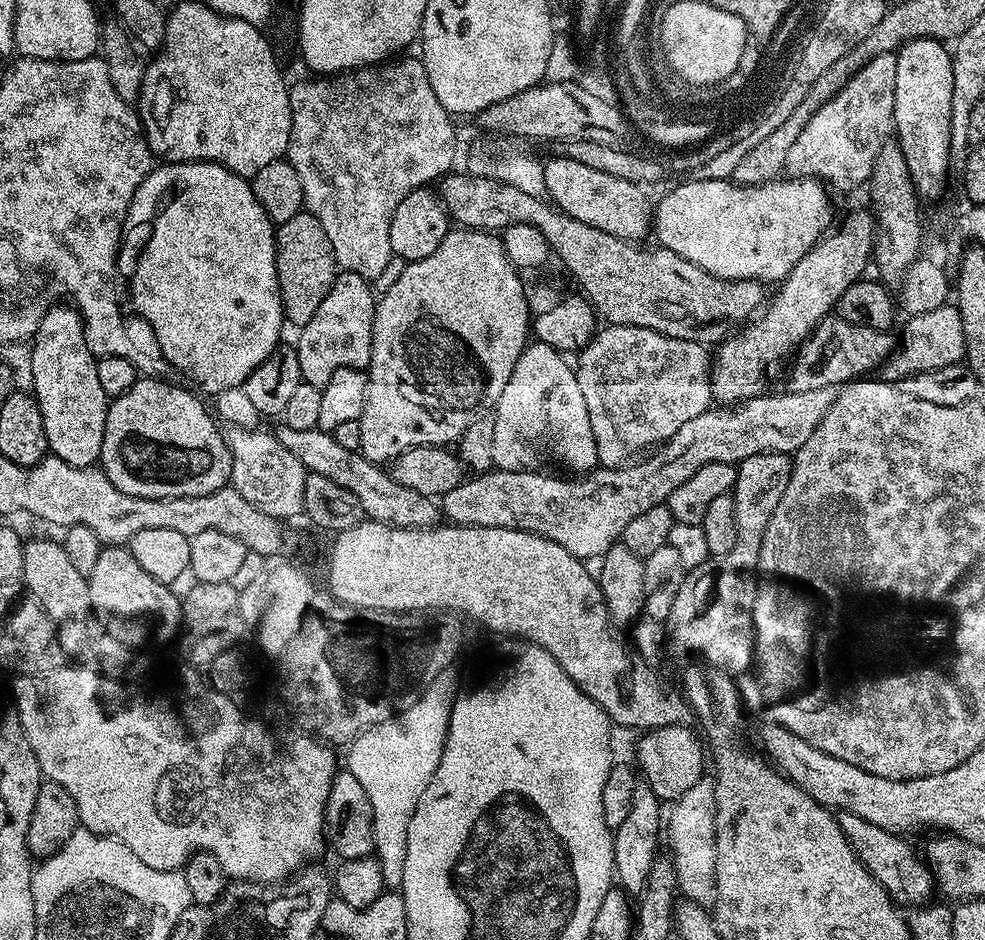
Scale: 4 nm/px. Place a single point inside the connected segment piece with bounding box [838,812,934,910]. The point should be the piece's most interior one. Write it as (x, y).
(904, 874)

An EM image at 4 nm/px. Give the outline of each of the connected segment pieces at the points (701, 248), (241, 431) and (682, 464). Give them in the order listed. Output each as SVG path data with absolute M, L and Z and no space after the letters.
M689 178L685 184L680 184L677 188L670 189L661 198L660 204L658 200L654 208L654 236L660 239L657 240L659 247L670 249L674 254L686 258L686 262L694 262L694 266L698 266L723 280L758 280L761 282L773 280L773 282L779 282L787 278L790 270L794 270L794 266L798 266L801 258L818 241L824 239L826 233L833 227L832 200L828 195L830 195L829 189L815 178L777 178L769 180L767 184L746 184L733 182L732 180L698 180Z
M229 427L224 432L224 440L228 443L228 449L232 455L232 478L231 487L238 490L238 494L242 494L242 498L246 498L246 502L250 502L250 506L258 506L258 510L262 510L262 514L270 514L275 520L288 522L291 516L300 516L304 511L304 487L306 486L306 470L302 466L302 462L298 462L298 458L294 458L294 454L290 454L290 450L286 450L286 446L282 446L282 442L278 442L278 438L271 431L260 432L256 428L237 428Z
M831 388L802 392L784 390L784 393L778 396L768 395L761 394L735 406L713 406L707 412L698 414L698 418L690 418L690 422L686 422L678 429L678 434L665 440L651 454L619 468L600 466L579 478L568 478L572 480L559 480L556 476L543 476L543 471L540 470L523 472L493 470L465 478L461 484L454 486L454 490L439 497L438 503L442 509L443 519L453 525L469 528L509 528L510 530L533 532L558 542L558 546L566 546L566 550L570 550L570 554L574 554L585 562L603 558L615 544L621 543L626 526L630 526L633 518L638 518L638 514L650 510L650 506L658 506L667 502L670 494L674 494L674 490L678 490L678 486L682 486L682 482L686 482L686 478L690 478L698 470L702 470L702 466L706 466L710 462L739 465L741 460L754 458L754 454L796 453L799 448L806 446L806 438L810 438L810 434L814 434L814 430L818 430L818 422L822 422L826 410L830 410L834 399L834 392Z

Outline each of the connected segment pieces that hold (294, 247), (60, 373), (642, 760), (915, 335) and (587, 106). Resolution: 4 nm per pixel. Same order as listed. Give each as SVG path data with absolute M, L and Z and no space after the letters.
M301 210L276 228L276 269L285 321L295 326L310 322L322 298L330 294L330 286L334 286L338 271L330 238L326 238L326 230L322 230L322 222L318 222L314 214Z
M57 304L57 308L49 307L30 341L34 366L31 391L40 403L49 453L70 462L70 466L90 468L100 458L110 398L98 379L97 357L86 342L83 318L75 307Z
M671 724L645 731L641 736L644 737L636 744L634 764L643 783L648 784L650 790L654 790L654 794L662 802L680 800L682 794L686 794L686 790L694 786L694 782L705 779L704 752L706 756L706 748L701 737L697 733L696 737L688 726Z
M955 303L938 306L938 310L926 310L926 314L909 315L907 319L908 325L905 326L904 333L899 333L896 349L882 365L885 381L899 382L906 376L922 374L926 370L938 370L942 366L958 364L964 360L962 318Z
M541 82L498 102L478 113L480 124L488 132L509 132L509 137L525 136L528 140L600 140L602 145L627 149L628 130L630 123L628 117L617 116L615 111L606 104L600 103L588 92L581 91L572 85L560 83Z

